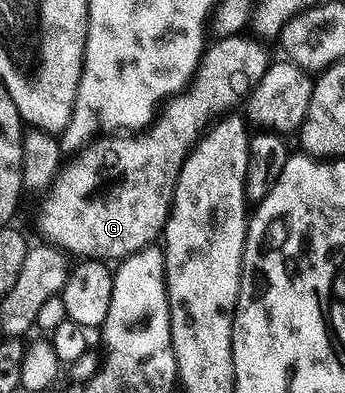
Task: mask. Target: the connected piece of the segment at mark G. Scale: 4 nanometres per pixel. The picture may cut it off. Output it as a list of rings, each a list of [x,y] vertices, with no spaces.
[[[239,34],[215,39],[203,51],[194,78],[185,91],[173,97],[161,109],[148,130],[95,139],[70,158],[70,165],[67,163],[50,185],[44,198],[46,201],[42,204],[42,217],[38,220],[46,235],[43,237],[49,243],[61,248],[71,257],[78,256],[74,258],[105,258],[114,262],[153,245],[157,241],[154,239],[163,235],[166,217],[170,215],[170,201],[174,199],[174,183],[180,166],[186,161],[186,153],[193,148],[195,141],[216,114],[213,112],[220,108],[233,109],[230,108],[233,104],[241,105],[251,91],[252,82],[257,82],[272,63],[272,57],[262,45],[265,43],[258,38],[249,40],[248,37],[249,35]]]

